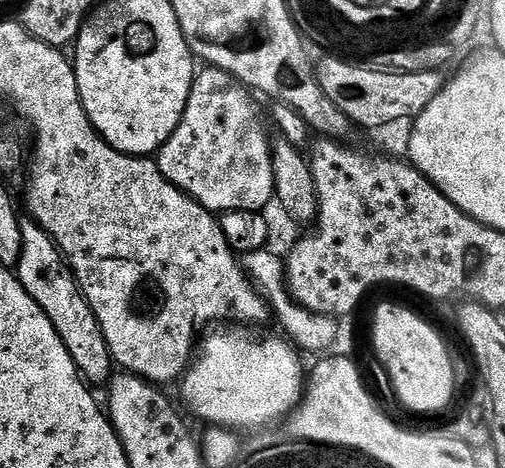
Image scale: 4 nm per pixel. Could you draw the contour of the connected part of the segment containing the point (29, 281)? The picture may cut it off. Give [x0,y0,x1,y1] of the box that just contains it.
[16,217,116,384]

